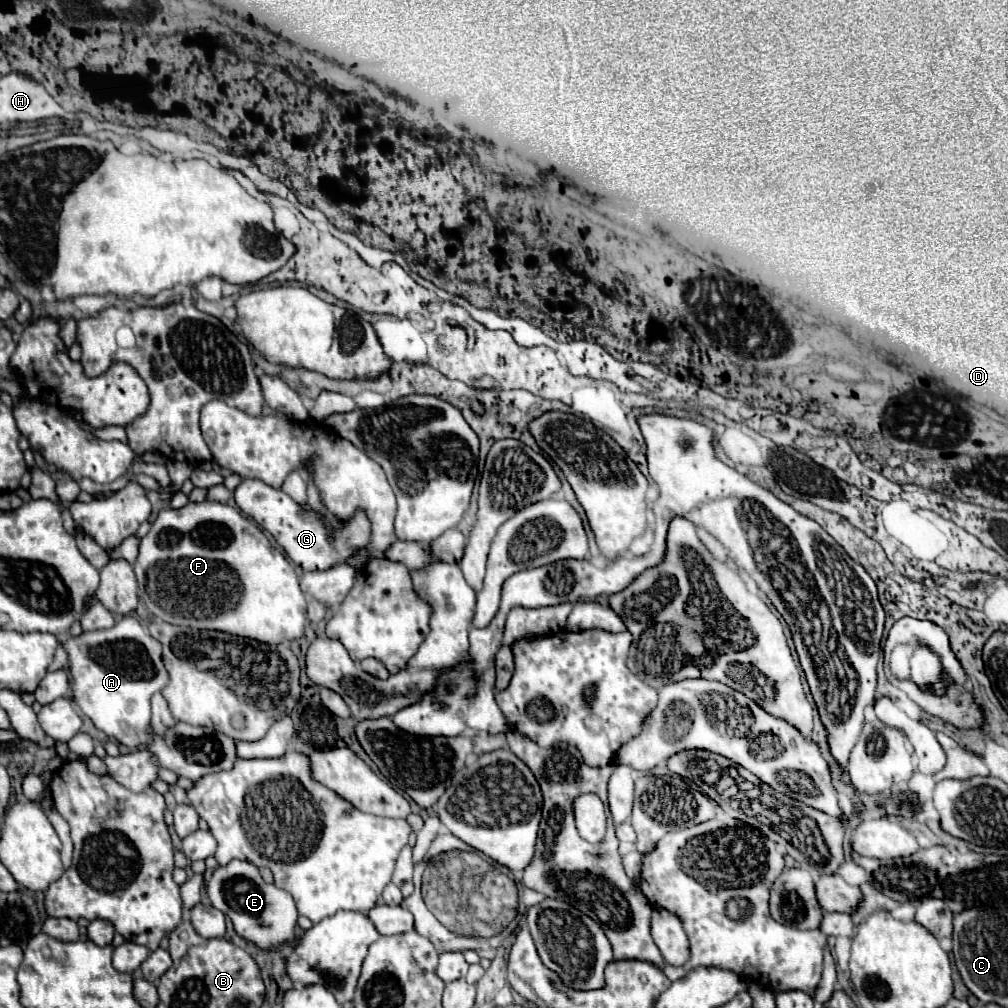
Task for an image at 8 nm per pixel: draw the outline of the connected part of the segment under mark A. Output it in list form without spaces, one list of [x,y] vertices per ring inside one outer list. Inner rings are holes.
[[[123,616],[109,630],[83,632],[79,638],[63,642],[69,654],[69,678],[73,680],[77,706],[101,732],[131,750],[149,744],[151,696],[161,692],[163,684],[169,680],[161,660],[161,644],[137,620],[135,616]]]

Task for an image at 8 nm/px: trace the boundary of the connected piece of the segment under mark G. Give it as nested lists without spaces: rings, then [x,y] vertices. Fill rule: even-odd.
[[[241,480],[239,486],[233,490],[235,496],[235,504],[247,514],[251,516],[261,528],[269,530],[273,534],[273,538],[277,540],[277,544],[281,544],[287,552],[287,556],[303,570],[327,570],[337,562],[345,562],[355,550],[365,548],[369,544],[369,536],[371,536],[371,528],[369,528],[369,520],[363,512],[357,512],[353,516],[353,520],[347,522],[347,528],[339,526],[333,516],[319,516],[315,512],[307,512],[303,514],[299,504],[293,502],[287,494],[283,494],[281,490],[275,490],[259,480]],[[325,522],[333,524],[333,536],[335,536],[335,544],[329,542],[329,534],[327,528],[323,526]]]

